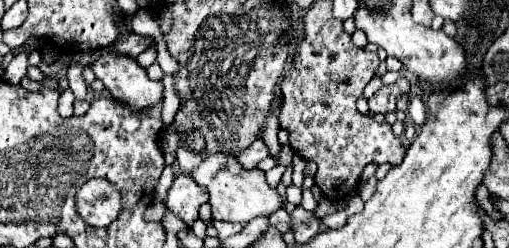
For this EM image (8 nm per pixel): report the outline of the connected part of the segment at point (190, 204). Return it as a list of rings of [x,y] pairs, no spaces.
[[[179,175],[169,189],[167,209],[171,209],[187,227],[191,227],[197,221],[199,207],[207,201],[209,195],[205,189],[201,189],[189,175]]]

